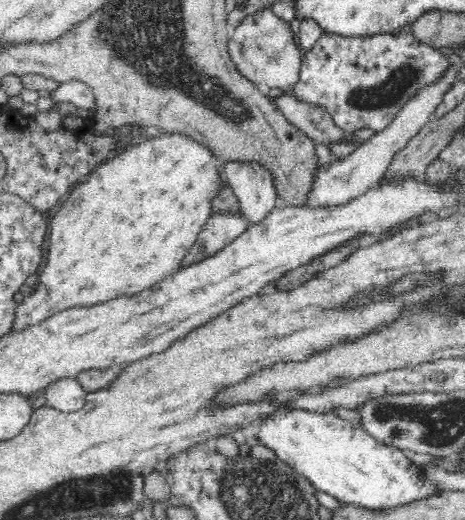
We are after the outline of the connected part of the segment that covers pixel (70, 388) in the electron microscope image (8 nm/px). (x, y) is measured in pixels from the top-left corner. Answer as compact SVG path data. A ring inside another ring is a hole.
M74 377L56 380L54 383L46 386L43 393L45 395L46 404L49 407L56 408L59 412L65 413L77 412L77 410L83 408L88 395L88 392L82 387L81 380L75 379Z

